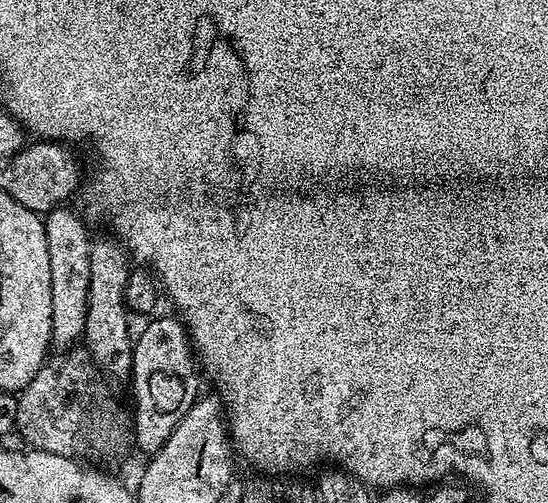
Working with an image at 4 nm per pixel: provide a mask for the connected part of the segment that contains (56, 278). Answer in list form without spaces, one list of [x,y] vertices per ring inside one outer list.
[[[55,207],[44,217],[45,246],[49,246],[49,286],[53,294],[51,343],[56,349],[59,347],[63,348],[62,350],[78,345],[85,330],[89,294],[89,254],[93,243],[92,237],[87,237],[86,221],[67,208],[69,207]]]

